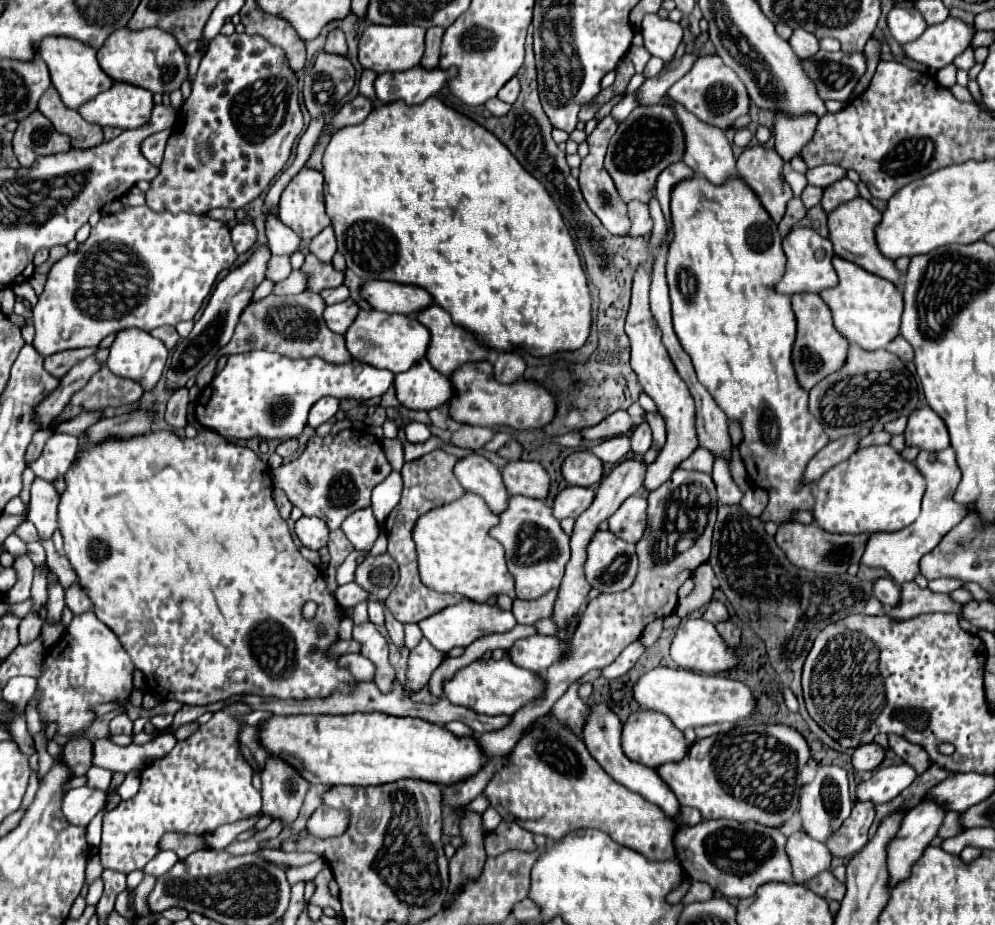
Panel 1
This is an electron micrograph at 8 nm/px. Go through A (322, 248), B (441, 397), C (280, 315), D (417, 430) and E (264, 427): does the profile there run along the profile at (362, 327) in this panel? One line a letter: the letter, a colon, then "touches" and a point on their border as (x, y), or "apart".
A: apart
B: touches (411, 366)
C: touches (347, 348)
D: apart
E: touches (375, 366)

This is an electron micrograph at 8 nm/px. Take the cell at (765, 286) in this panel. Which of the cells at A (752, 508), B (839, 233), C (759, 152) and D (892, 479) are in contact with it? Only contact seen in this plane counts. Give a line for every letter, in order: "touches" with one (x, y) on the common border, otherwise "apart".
A: touches (767, 496)
B: apart
C: touches (757, 198)
D: touches (813, 495)

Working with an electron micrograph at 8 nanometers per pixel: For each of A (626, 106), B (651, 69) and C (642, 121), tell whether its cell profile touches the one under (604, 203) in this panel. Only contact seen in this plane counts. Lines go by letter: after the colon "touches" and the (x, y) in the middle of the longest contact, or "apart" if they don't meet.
A: touches (614, 117)
B: apart
C: touches (614, 183)

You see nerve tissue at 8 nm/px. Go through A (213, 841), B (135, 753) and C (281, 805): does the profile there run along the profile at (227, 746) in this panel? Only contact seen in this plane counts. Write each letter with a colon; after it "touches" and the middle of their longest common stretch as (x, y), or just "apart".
A: touches (232, 822)
B: touches (159, 757)
C: touches (261, 799)

